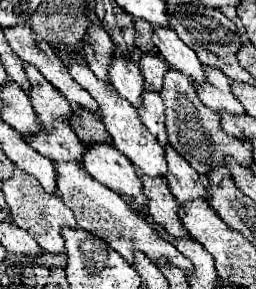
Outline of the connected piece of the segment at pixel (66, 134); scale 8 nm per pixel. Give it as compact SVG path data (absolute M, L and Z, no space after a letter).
M56 123L52 131L42 131L36 137L24 137L38 153L48 157L54 163L76 163L84 169L84 153L86 147L76 137L68 123Z

